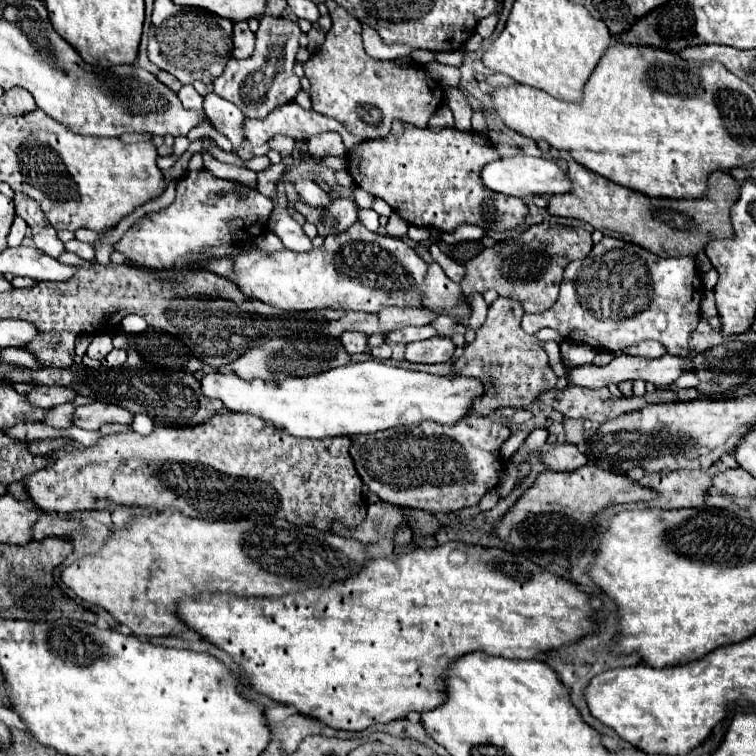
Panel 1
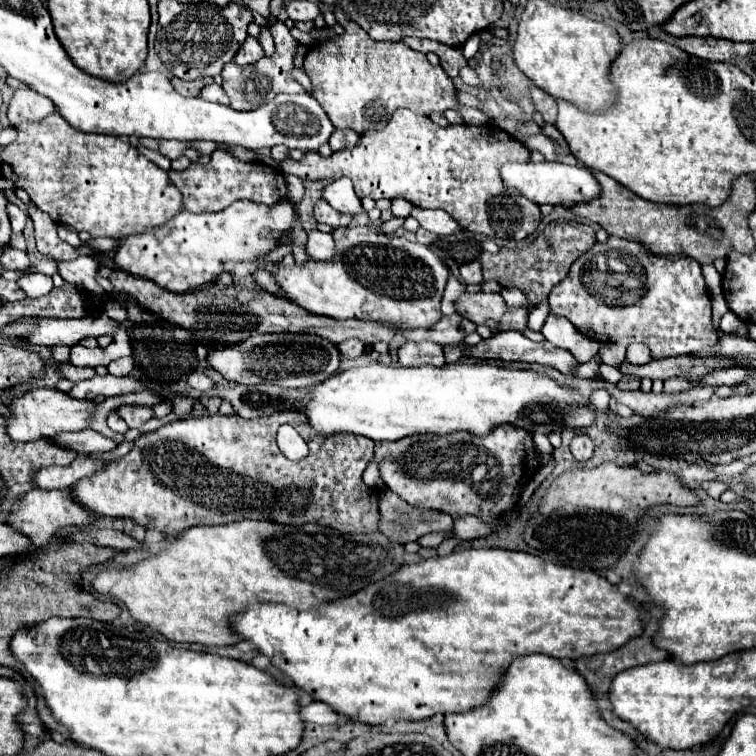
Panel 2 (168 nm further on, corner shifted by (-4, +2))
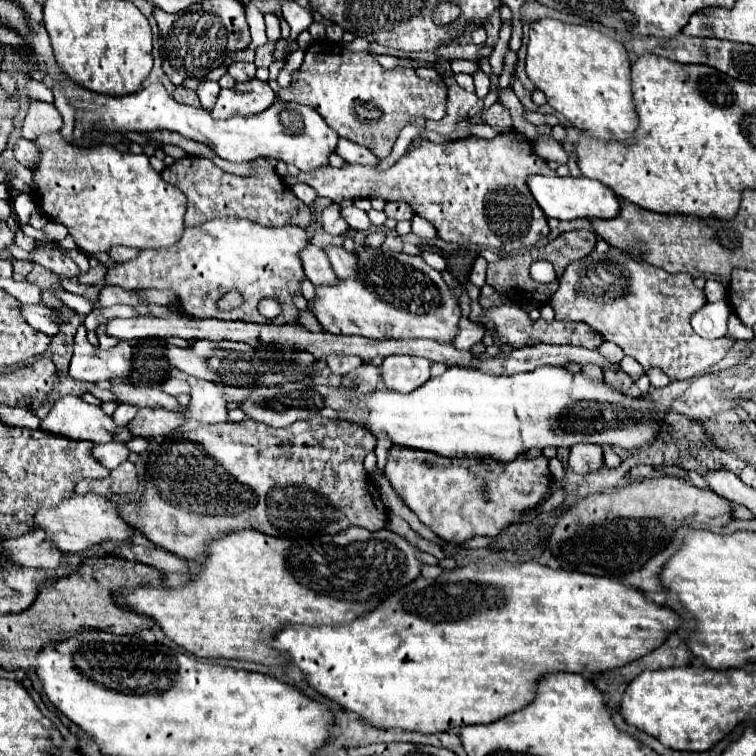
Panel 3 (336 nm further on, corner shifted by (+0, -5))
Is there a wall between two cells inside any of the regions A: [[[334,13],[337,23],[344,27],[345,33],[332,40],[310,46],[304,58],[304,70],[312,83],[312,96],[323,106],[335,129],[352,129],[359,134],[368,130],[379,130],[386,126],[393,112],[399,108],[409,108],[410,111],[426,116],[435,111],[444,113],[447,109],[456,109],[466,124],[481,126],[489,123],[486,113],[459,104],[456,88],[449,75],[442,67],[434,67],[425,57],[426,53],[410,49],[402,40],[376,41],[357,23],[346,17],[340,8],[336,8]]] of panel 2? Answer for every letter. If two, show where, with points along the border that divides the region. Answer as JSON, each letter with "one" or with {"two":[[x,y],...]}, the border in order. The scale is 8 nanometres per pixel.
{"A":"one"}

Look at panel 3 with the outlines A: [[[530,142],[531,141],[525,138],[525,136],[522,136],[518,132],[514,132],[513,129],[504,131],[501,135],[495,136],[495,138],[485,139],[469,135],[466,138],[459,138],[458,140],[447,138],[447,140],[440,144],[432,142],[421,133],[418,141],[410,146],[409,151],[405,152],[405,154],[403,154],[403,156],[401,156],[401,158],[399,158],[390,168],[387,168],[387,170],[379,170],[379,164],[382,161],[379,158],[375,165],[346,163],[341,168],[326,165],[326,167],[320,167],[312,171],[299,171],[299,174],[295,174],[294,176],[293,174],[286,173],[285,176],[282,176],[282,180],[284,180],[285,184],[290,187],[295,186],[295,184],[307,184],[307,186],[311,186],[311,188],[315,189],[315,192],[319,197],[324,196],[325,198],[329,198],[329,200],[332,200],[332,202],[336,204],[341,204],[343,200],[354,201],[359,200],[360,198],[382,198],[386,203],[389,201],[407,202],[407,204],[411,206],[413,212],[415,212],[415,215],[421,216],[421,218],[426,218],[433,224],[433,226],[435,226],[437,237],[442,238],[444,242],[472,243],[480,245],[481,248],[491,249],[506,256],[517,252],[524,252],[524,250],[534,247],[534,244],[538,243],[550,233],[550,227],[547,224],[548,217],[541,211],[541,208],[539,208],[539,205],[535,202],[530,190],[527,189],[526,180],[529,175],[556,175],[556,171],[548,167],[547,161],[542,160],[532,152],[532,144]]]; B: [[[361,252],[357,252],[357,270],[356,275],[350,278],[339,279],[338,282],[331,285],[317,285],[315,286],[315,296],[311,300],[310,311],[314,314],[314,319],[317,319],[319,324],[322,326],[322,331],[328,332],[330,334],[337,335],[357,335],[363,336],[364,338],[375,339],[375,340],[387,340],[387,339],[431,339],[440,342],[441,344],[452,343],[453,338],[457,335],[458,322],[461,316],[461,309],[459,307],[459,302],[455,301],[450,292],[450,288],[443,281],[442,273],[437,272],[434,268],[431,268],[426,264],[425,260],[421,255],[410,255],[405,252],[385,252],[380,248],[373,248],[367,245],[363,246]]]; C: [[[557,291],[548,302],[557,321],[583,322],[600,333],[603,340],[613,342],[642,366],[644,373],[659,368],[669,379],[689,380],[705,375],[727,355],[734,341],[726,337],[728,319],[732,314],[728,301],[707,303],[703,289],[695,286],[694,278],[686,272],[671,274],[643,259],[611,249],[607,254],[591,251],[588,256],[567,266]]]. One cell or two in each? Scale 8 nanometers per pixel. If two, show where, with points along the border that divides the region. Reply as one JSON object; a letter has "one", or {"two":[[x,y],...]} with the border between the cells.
{"A":"one","B":"one","C":{"two":[[707,303],[690,318],[691,327],[702,337],[708,339],[725,337]]}}

